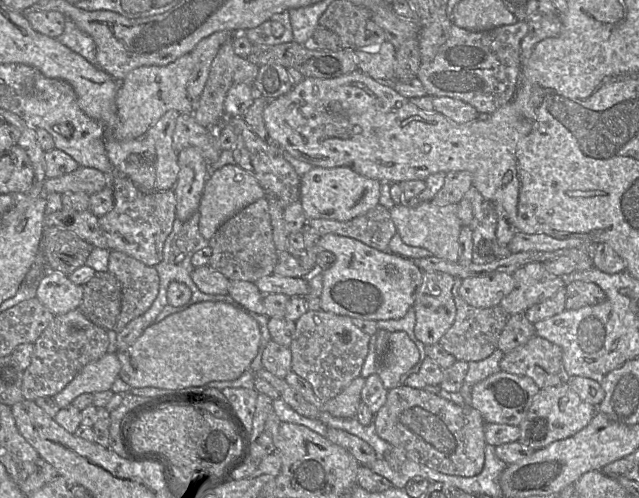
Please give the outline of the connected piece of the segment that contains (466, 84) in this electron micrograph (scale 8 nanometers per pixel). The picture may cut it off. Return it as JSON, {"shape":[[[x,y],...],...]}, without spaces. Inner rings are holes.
{"shape":[[[525,21],[481,32],[452,24],[448,40],[433,60],[421,63],[417,78],[428,95],[456,98],[472,105],[480,116],[490,115],[511,101],[516,93],[521,72],[521,42],[527,33]]]}

